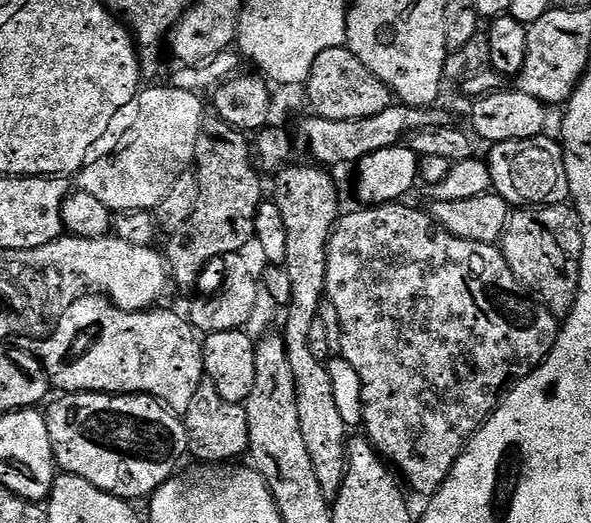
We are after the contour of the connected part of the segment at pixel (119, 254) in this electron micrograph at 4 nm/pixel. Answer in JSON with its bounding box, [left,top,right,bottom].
[45,236,171,310]

